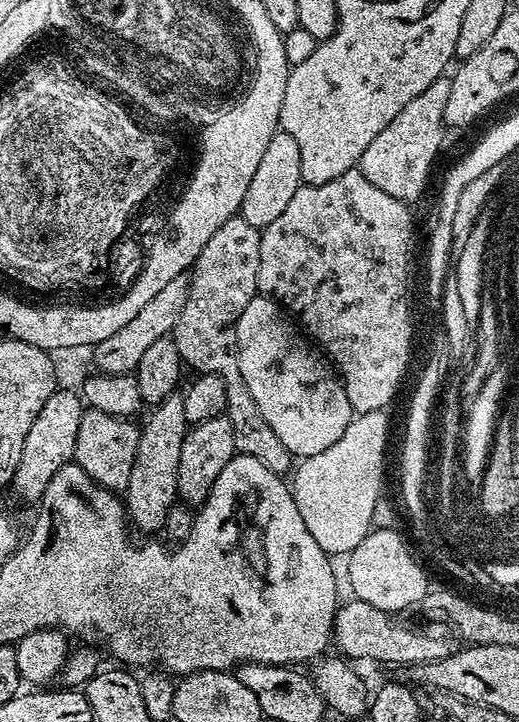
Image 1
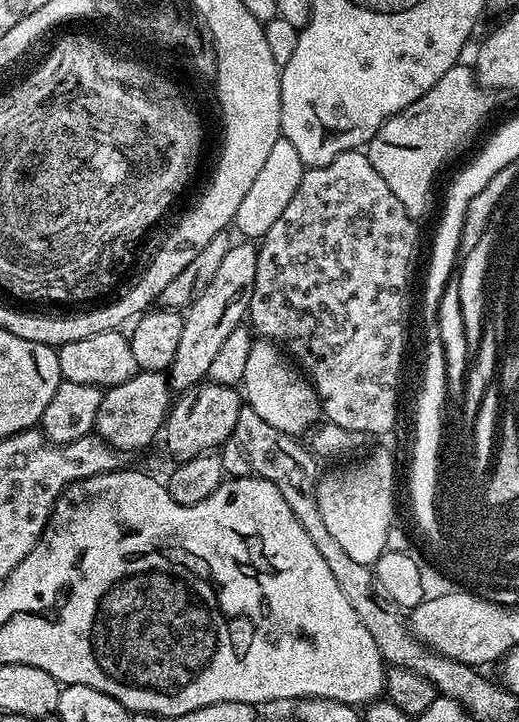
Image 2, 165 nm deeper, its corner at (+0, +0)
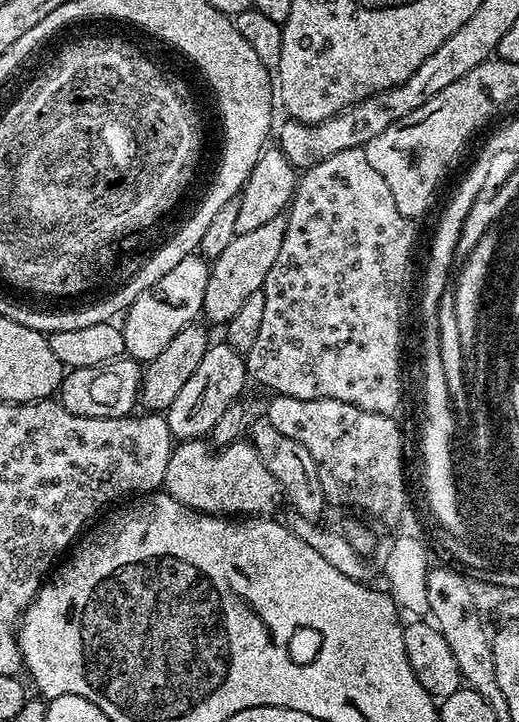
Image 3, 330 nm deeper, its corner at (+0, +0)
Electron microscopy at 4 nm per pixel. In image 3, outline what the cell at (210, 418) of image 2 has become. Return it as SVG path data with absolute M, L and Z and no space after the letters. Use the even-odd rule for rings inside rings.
M227 342L213 343L202 354L198 370L190 374L186 386L174 397L174 402L166 410L168 423L177 441L198 440L211 433L214 422L222 418L226 406L237 403L244 392L244 383L249 383L248 366L245 357L234 350Z

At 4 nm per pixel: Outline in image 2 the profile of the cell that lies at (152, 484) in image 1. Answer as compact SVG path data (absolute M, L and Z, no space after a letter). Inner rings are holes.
M252 242L233 243L230 250L226 250L226 258L222 258L222 263L218 266L218 271L214 278L210 278L210 286L196 294L195 300L188 305L183 313L182 335L178 341L178 350L174 354L174 362L170 369L170 383L173 393L179 394L189 392L196 384L205 383L210 365L214 357L217 356L222 342L240 324L245 323L248 307L250 306L250 294L254 294L254 278L258 271L257 245Z

